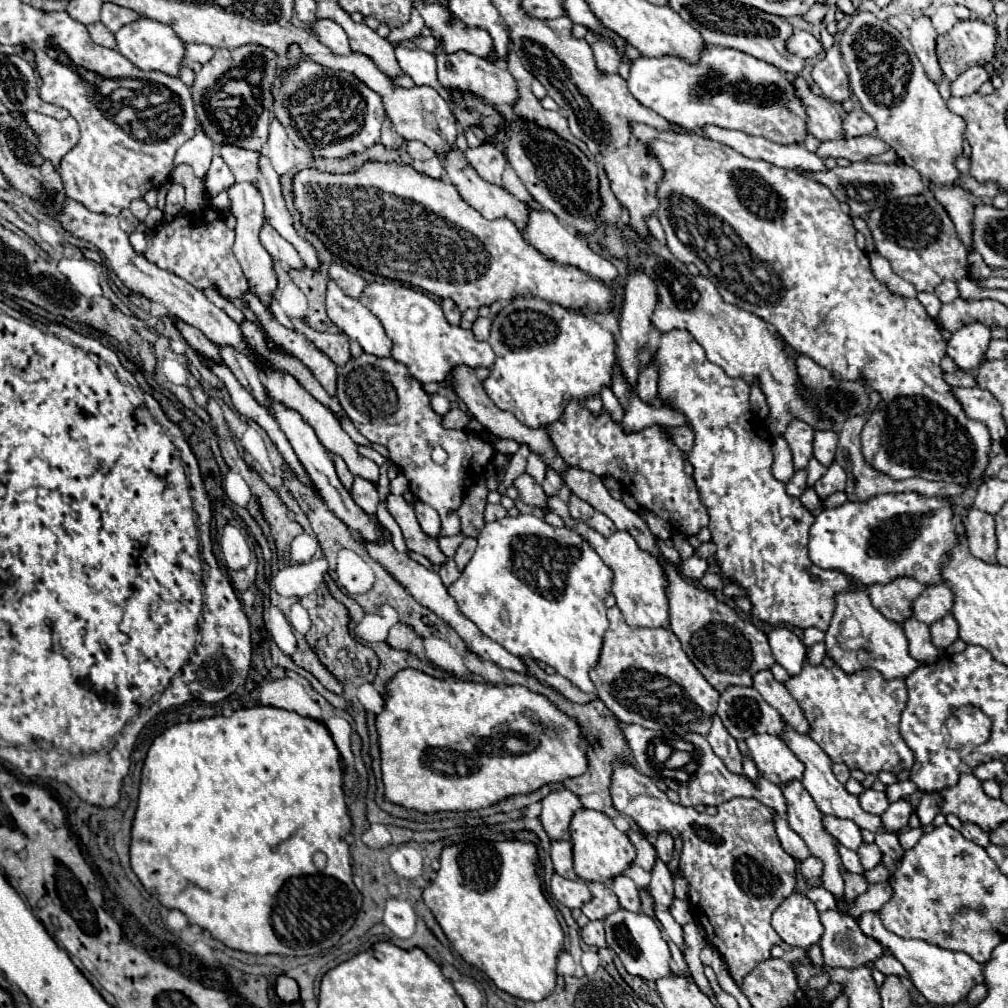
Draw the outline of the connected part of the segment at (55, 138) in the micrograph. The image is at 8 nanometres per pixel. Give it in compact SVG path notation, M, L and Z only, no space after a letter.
M27 113L27 123L39 137L37 151L43 159L51 159L55 167L59 167L61 157L79 141L79 125L73 117L59 121L41 113Z

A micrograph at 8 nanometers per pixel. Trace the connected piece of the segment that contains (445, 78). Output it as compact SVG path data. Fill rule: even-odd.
M455 51L455 53L439 53L437 55L437 79L443 87L455 91L471 91L479 97L487 97L487 101L501 105L513 105L517 101L517 83L507 71L505 63L491 63L483 57L477 57L469 51Z

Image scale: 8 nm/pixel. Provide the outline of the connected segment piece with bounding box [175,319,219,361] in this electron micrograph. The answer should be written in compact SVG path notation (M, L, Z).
M175 321L175 327L179 329L179 333L185 337L185 341L199 353L207 353L207 357L215 357L215 361L219 361L219 349L215 349L215 343L211 343L199 329L195 329L193 325L187 325L185 321Z

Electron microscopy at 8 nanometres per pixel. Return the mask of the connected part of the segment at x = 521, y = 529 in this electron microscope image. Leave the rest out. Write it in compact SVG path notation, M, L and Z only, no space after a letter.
M533 515L505 517L487 523L479 533L479 545L465 565L463 575L449 587L461 613L493 641L519 657L533 657L551 665L559 675L567 677L583 693L597 693L589 671L595 669L607 631L605 599L611 591L613 571L601 561L595 549L573 529L553 527L545 519Z

